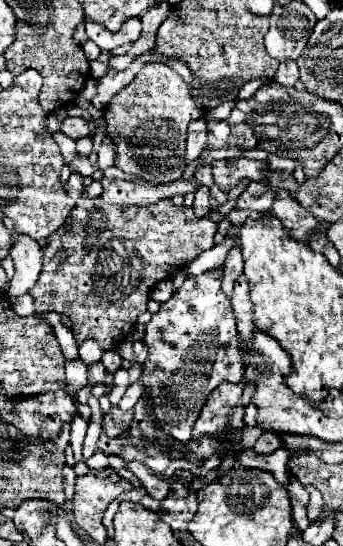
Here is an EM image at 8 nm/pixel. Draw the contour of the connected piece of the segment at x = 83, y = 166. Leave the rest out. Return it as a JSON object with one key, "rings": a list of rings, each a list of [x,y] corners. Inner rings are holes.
{"rings":[[[78,157],[74,163],[70,163],[70,171],[78,171],[80,175],[92,175],[94,173],[94,167],[90,165],[90,161],[88,159],[82,159],[82,157]]]}

